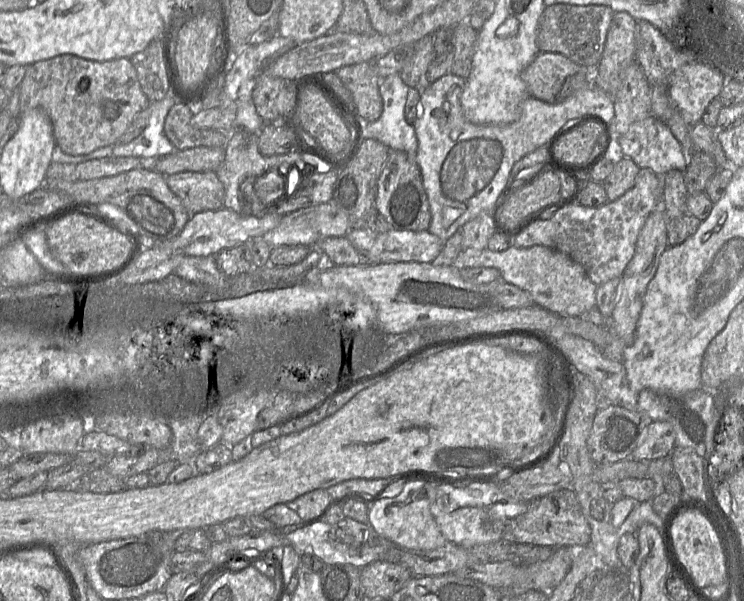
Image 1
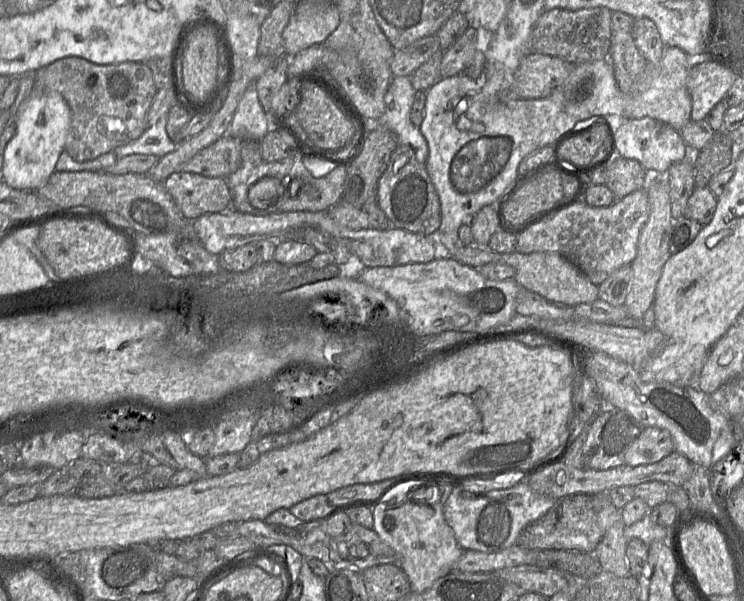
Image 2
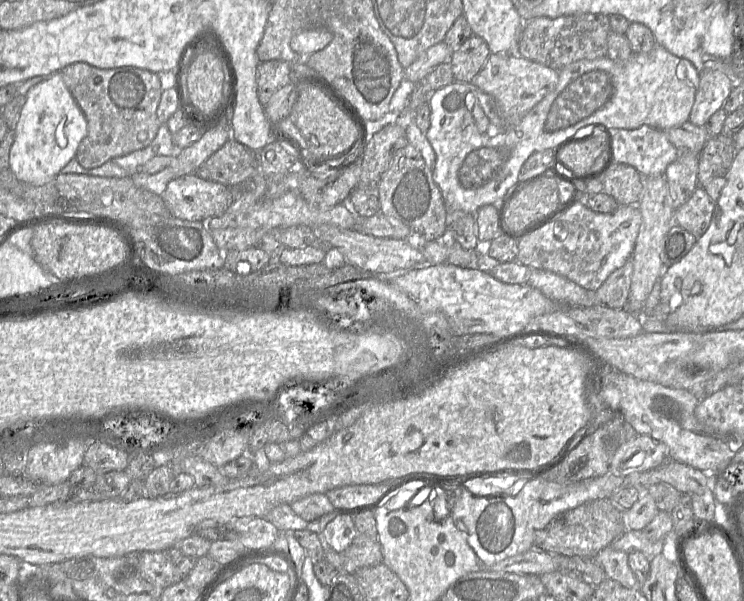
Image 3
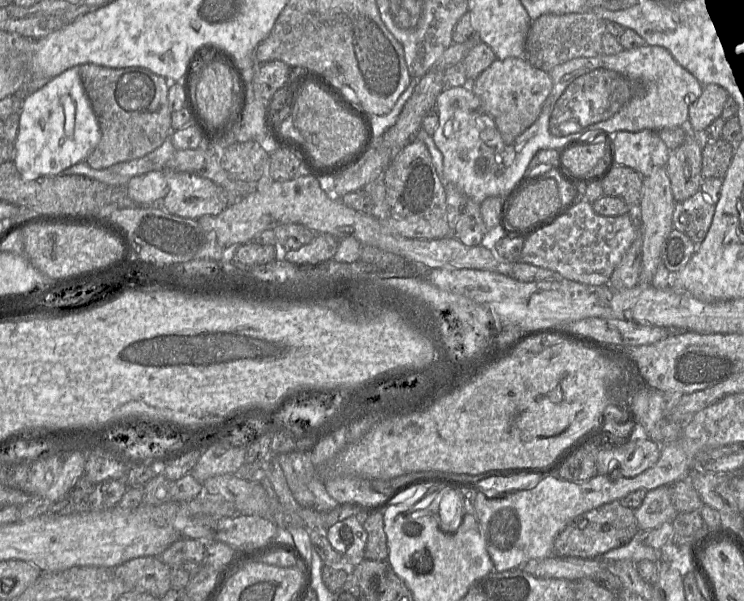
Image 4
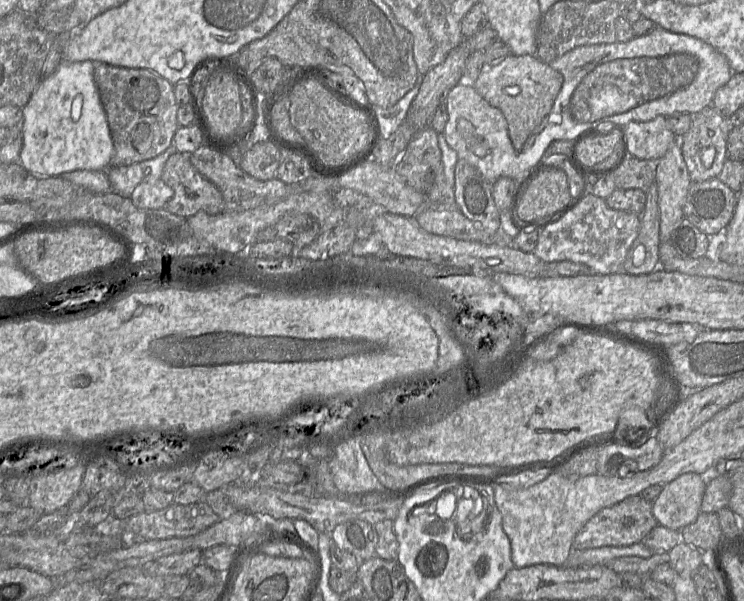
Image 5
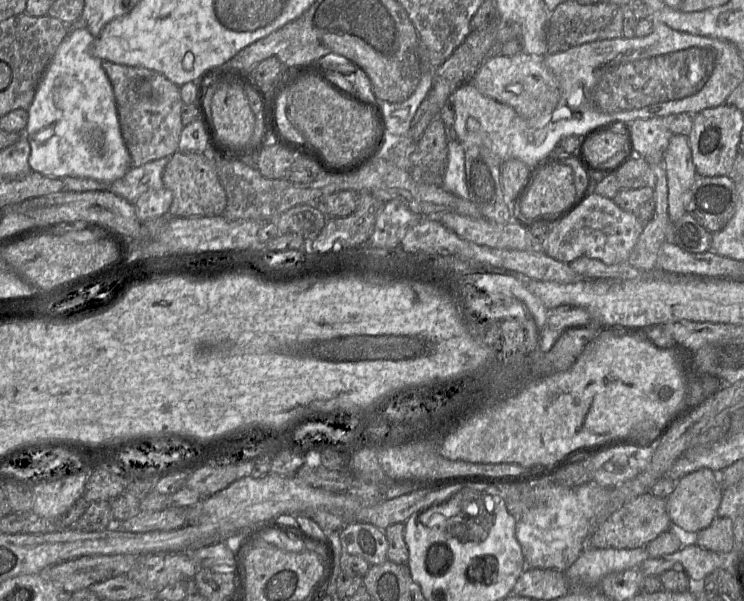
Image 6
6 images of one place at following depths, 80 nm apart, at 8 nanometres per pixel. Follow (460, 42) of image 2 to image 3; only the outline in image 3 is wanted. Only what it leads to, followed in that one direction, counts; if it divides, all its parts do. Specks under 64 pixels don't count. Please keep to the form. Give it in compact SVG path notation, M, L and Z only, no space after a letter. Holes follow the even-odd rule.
M473 34L451 54L449 61L455 80L471 82L483 68L490 54L486 41Z

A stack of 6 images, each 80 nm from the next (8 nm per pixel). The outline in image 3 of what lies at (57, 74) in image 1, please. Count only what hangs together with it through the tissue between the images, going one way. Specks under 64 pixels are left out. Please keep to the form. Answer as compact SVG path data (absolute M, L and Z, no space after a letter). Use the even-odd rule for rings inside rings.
M76 62L64 67L60 73L87 121L87 135L80 142L75 159L84 168L96 168L104 163L137 150L141 150L155 139L161 123L157 118L157 108L162 87L157 74L146 69L125 66L102 69L84 62Z

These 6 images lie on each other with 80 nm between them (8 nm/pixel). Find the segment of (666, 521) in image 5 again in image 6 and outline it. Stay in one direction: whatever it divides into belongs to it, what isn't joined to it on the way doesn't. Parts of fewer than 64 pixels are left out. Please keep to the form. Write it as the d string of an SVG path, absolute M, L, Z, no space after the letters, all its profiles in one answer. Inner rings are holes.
M702 468L681 477L677 481L675 490L665 498L666 510L672 527L689 533L697 533L709 526L718 516L722 493L723 488L718 474L709 468Z

